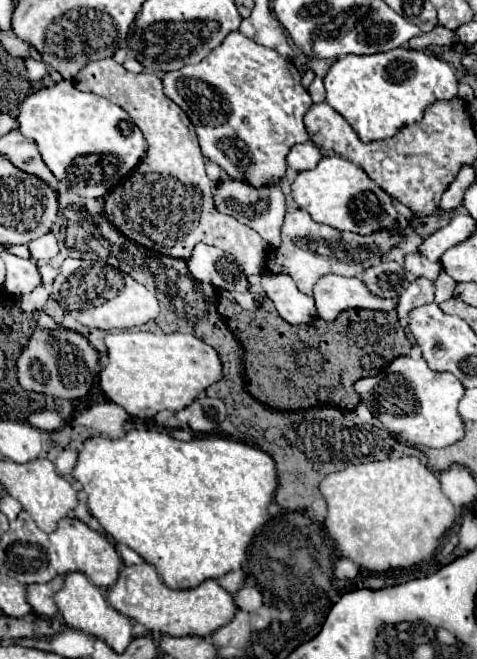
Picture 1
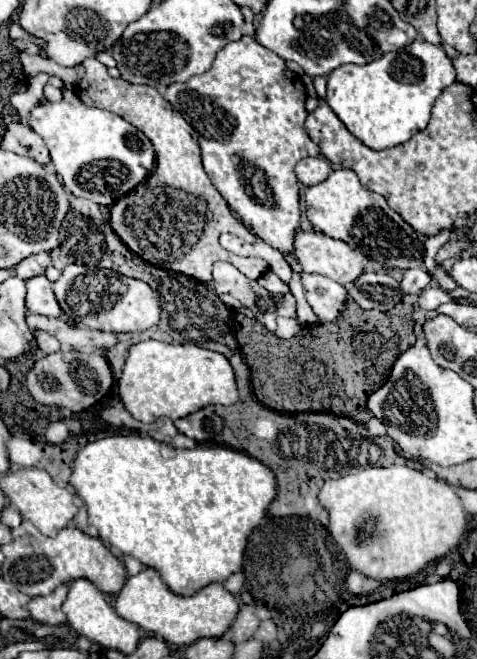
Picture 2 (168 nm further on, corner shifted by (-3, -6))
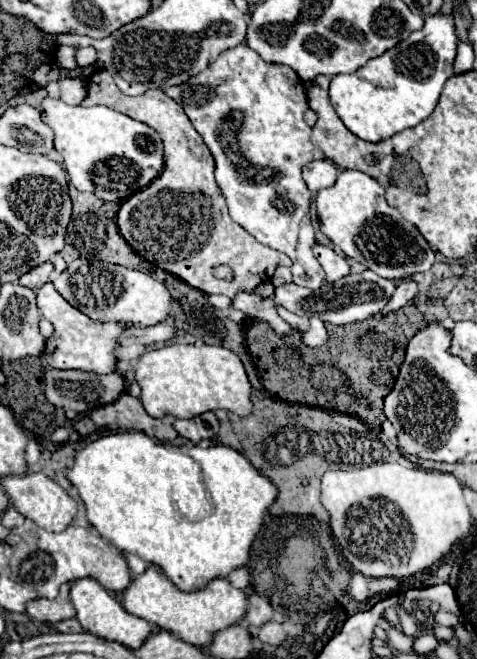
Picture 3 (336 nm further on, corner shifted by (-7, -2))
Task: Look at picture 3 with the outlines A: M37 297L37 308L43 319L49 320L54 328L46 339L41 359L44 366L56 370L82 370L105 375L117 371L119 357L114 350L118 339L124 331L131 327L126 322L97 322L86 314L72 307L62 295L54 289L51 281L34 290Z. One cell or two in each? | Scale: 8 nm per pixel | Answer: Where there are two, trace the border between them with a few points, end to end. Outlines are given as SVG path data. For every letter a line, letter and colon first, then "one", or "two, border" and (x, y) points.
A: one

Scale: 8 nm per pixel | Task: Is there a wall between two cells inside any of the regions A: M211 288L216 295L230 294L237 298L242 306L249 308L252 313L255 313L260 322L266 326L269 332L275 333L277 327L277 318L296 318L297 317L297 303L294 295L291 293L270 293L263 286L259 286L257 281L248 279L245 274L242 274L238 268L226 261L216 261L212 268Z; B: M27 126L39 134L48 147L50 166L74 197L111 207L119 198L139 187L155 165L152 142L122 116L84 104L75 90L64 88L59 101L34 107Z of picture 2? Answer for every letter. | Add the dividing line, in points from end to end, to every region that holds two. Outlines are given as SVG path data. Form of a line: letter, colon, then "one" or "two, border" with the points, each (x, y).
A: one
B: one

